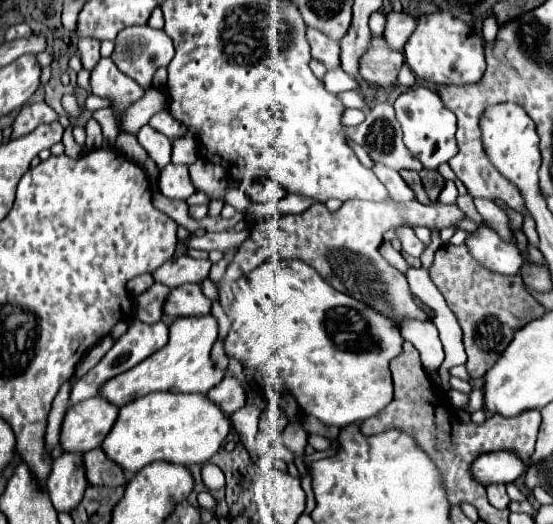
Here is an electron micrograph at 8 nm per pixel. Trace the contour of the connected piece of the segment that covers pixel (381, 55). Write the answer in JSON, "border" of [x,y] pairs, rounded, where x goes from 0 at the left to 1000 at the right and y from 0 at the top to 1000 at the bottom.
{"border":[[[676,67],[665,101],[658,101],[651,113],[651,147],[673,162],[705,166],[716,158],[727,120],[731,105],[723,97],[702,94],[702,86],[694,86],[694,74]]]}

